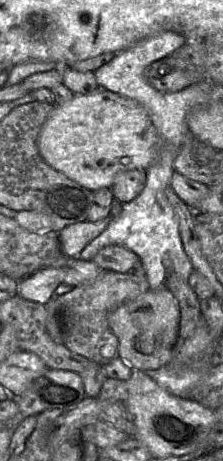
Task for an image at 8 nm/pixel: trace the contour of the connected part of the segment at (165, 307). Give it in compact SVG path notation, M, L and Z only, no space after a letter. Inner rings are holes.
M166 288L147 290L113 309L108 315L118 339L118 354L134 370L145 371L167 365L178 340L180 310L176 298Z

